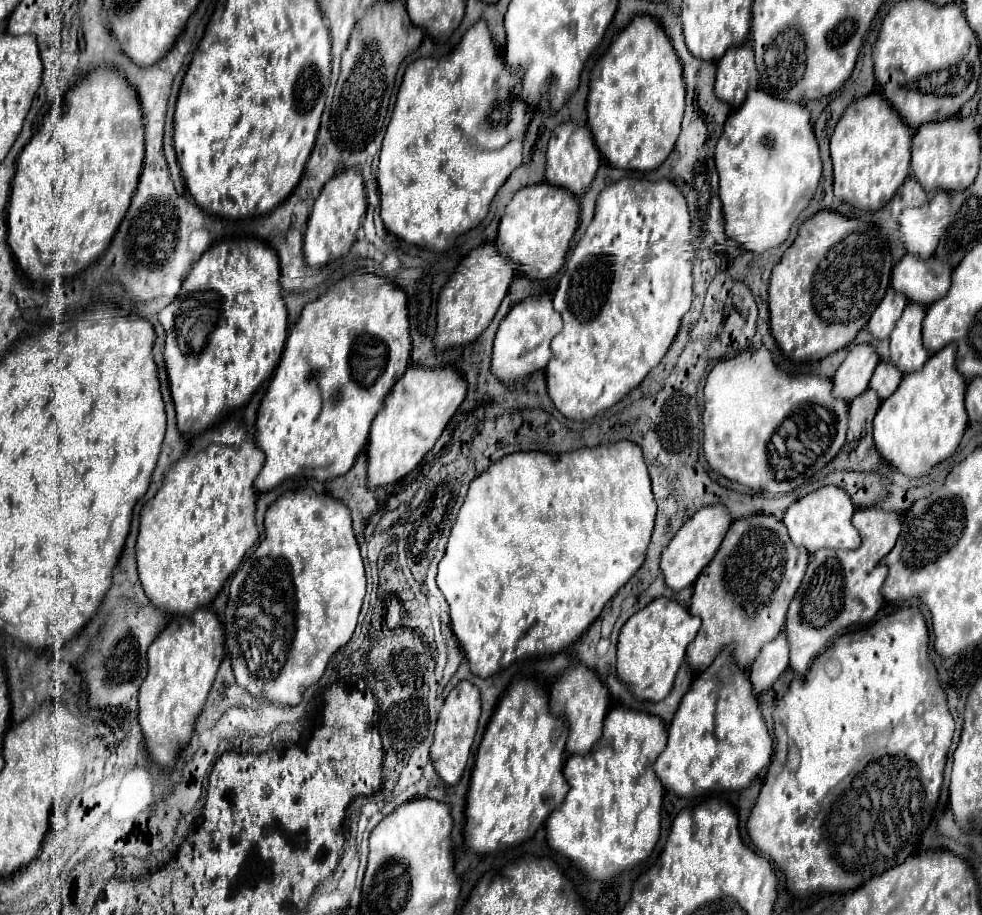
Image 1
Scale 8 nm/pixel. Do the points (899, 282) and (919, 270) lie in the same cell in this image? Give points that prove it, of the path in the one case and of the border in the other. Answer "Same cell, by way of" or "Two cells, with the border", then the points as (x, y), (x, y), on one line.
Same cell, by way of (903, 281)

